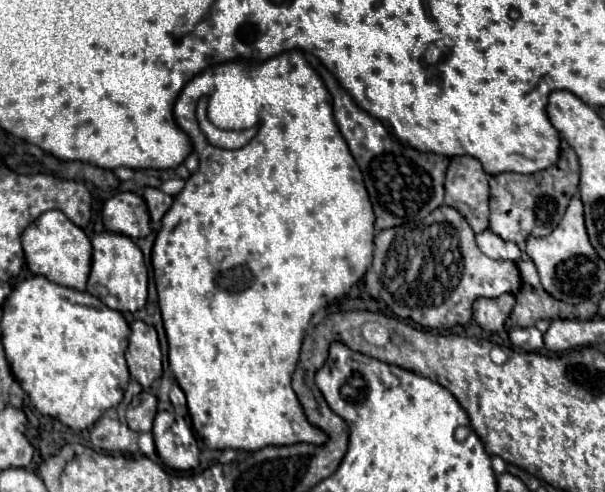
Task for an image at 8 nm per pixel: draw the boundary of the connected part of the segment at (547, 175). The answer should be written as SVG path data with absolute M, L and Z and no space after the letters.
M572 147L560 151L558 163L552 167L532 173L498 173L490 175L490 231L498 237L514 243L526 241L532 235L548 235L564 215L570 197L578 191L578 159Z

